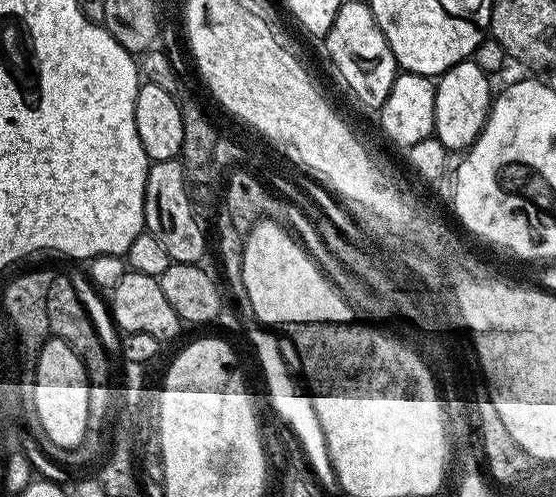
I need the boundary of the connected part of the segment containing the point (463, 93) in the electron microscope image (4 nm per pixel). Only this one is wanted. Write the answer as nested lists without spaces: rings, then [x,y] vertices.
[[[463,61],[449,67],[437,80],[436,117],[434,118],[434,135],[451,152],[461,152],[469,148],[478,139],[486,117],[490,114],[492,91],[490,95],[491,76],[481,71],[473,61]]]

